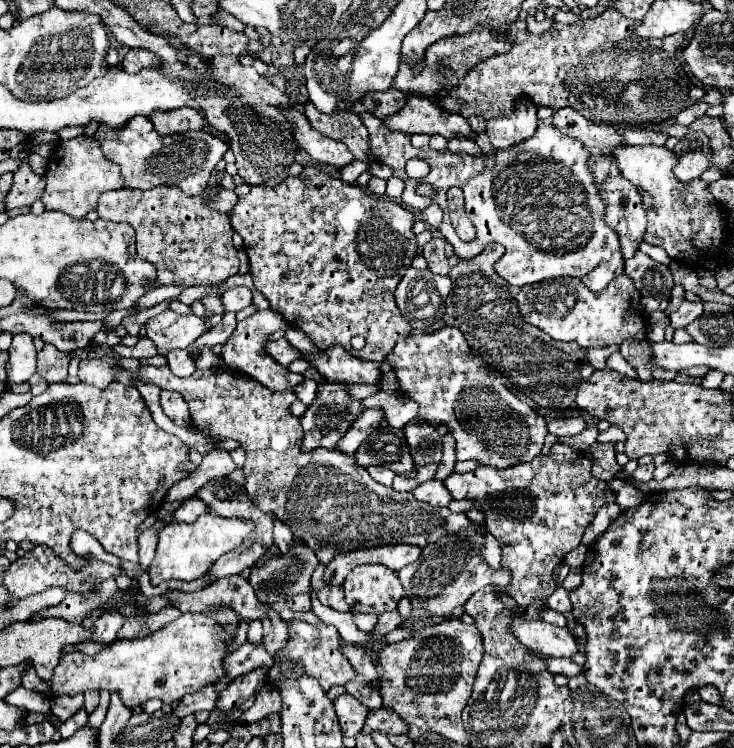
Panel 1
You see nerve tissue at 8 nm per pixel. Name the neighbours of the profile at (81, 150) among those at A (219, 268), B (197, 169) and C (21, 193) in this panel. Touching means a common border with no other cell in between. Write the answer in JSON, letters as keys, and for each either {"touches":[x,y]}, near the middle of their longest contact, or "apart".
{"A":{"touches":[103,193]},"B":{"touches":[110,159]},"C":{"touches":[44,187]}}

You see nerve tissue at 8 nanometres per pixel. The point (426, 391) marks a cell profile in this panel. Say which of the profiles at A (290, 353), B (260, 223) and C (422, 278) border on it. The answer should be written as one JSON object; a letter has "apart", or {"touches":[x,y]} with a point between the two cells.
{"A":"apart","B":{"touches":[394,346]},"C":{"touches":[428,333]}}

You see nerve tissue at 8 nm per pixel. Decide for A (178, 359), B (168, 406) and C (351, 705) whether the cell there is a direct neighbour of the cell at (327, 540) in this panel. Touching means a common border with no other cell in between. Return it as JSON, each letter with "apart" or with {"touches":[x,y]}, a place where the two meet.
{"A":{"touches":[179,375]},"B":{"touches":[184,401]},"C":"apart"}

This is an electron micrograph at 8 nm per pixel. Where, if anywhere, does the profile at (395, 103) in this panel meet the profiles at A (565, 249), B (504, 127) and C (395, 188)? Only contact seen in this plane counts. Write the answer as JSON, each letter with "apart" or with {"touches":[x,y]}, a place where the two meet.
{"A":{"touches":[376,115]},"B":"apart","C":"apart"}

